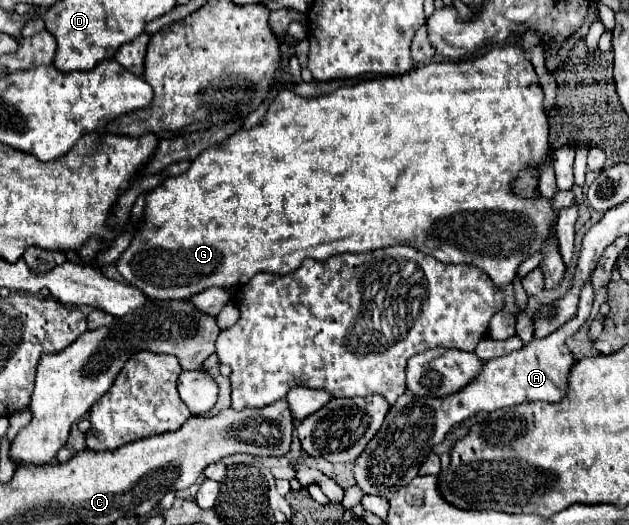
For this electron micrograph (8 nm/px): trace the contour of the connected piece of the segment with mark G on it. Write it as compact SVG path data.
M503 46L493 48L491 52L459 62L429 62L423 66L413 68L411 72L401 75L379 75L377 78L364 80L357 86L337 88L335 92L321 94L321 96L299 96L291 90L281 90L275 102L269 106L263 120L249 128L237 130L229 140L205 150L197 160L191 162L189 170L179 176L167 178L157 190L145 196L145 210L141 218L141 228L133 236L129 248L117 260L117 272L137 290L147 294L151 300L165 300L165 298L191 298L197 292L203 292L211 286L219 288L239 288L239 284L247 284L257 272L269 274L291 274L295 272L305 258L313 260L327 260L335 254L359 254L371 252L385 246L407 244L413 246L429 256L435 256L441 262L449 264L475 264L483 268L489 278L497 284L513 282L517 274L517 266L537 250L545 252L541 268L545 272L547 290L561 284L565 274L565 264L559 254L557 238L551 236L551 220L559 214L561 208L573 202L573 192L558 190L553 202L537 196L537 200L523 200L511 192L511 184L517 178L519 170L525 166L543 166L549 152L549 124L543 112L543 90L537 82L537 74L533 64L529 62L527 54L519 46Z

